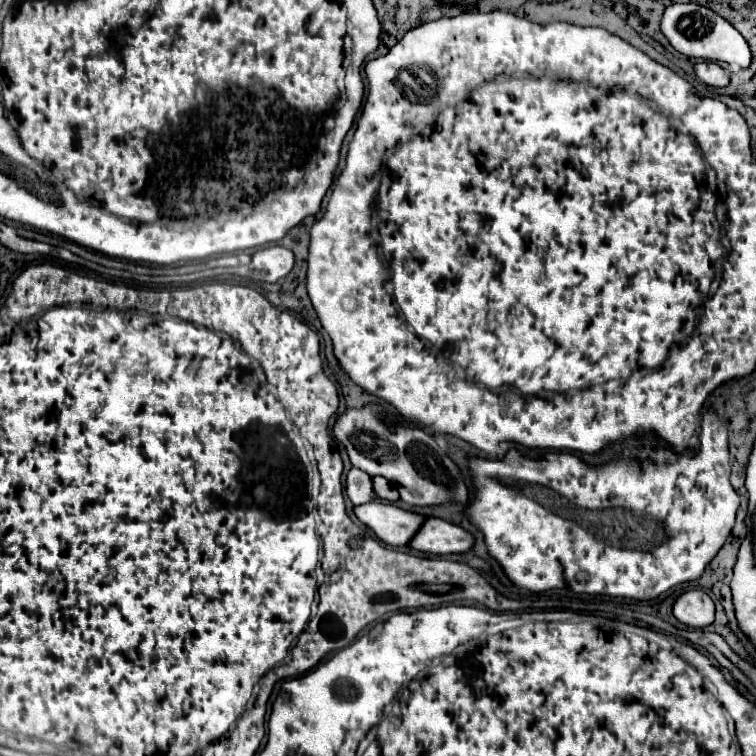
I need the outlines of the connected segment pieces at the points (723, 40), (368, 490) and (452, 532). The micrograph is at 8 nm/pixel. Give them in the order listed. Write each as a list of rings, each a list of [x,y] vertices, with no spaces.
[[[672,3],[670,7],[666,7],[662,15],[660,29],[664,37],[670,41],[670,45],[678,53],[690,59],[704,59],[704,61],[714,61],[714,63],[736,63],[740,67],[750,65],[752,55],[744,37],[734,27],[730,31],[730,23],[722,19],[718,13],[710,11],[708,7],[702,7],[696,3]]]
[[[352,467],[346,479],[346,493],[354,505],[364,505],[376,499],[374,487],[372,487],[372,477],[368,473]]]
[[[430,517],[416,533],[416,539],[410,541],[410,547],[432,555],[466,553],[474,547],[474,535],[454,523]]]

